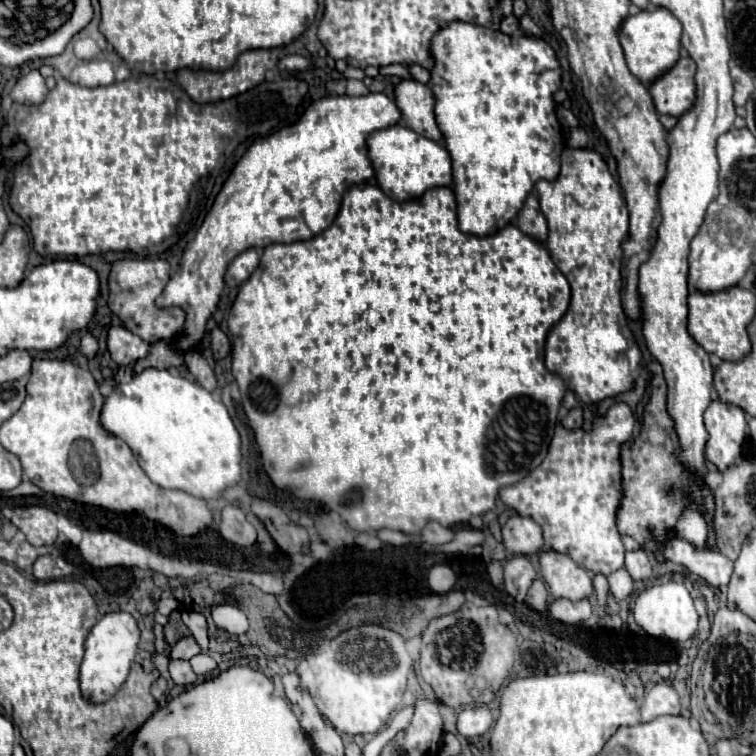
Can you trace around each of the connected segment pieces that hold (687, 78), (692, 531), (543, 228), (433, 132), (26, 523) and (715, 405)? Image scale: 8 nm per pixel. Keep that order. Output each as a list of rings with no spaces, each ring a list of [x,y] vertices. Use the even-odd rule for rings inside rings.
[[[681,58],[667,74],[649,86],[659,114],[683,116],[695,102],[695,62]]]
[[[689,504],[685,514],[677,522],[677,536],[685,542],[693,544],[697,550],[707,548],[707,522],[701,514],[701,508],[695,504]]]
[[[533,192],[527,196],[527,200],[523,202],[523,208],[517,214],[517,226],[525,230],[525,234],[529,234],[531,238],[537,238],[541,242],[545,242],[547,238],[547,220],[541,214],[537,196]]]
[[[401,80],[395,86],[395,104],[401,112],[401,124],[425,138],[441,142],[441,132],[433,114],[435,100],[425,84],[417,80]]]
[[[43,506],[17,508],[11,522],[33,546],[51,546],[57,540],[57,514]]]
[[[713,400],[705,410],[705,428],[709,432],[705,458],[725,470],[741,452],[747,434],[745,412],[739,406]]]

